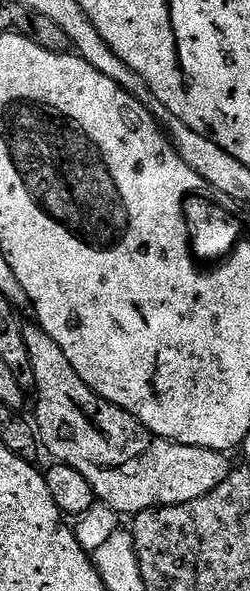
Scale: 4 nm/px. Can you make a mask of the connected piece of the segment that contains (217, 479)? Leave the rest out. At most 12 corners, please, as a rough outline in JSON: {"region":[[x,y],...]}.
{"region":[[24,330],[45,453],[121,514],[210,494],[229,457],[106,402]]}

